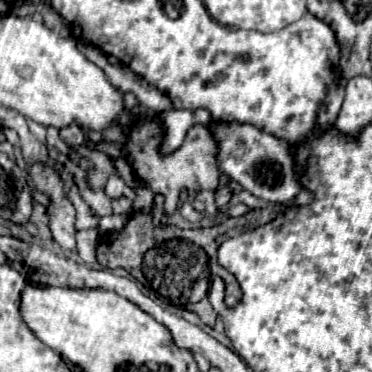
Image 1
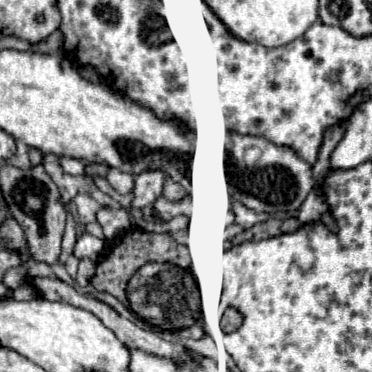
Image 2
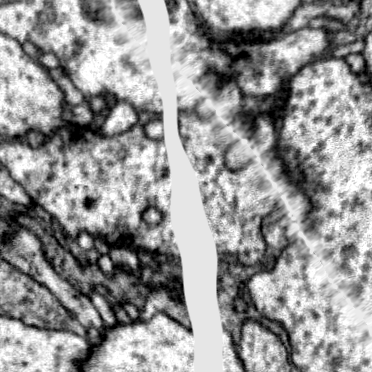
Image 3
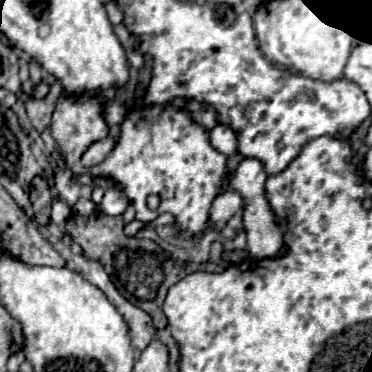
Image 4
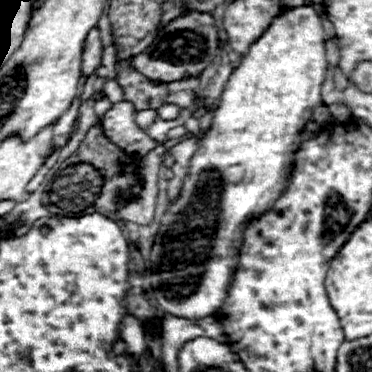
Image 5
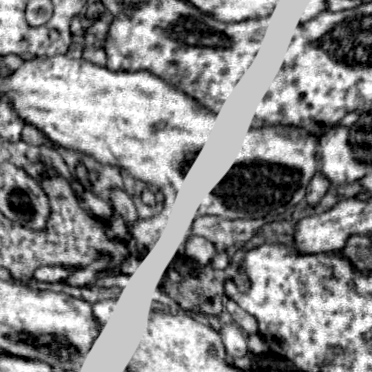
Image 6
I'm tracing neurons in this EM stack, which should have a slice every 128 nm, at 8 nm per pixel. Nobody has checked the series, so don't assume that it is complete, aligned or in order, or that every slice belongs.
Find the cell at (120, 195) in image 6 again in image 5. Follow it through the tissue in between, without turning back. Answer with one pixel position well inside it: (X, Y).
(118, 125)

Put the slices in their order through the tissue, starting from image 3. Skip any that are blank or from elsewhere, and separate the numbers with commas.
3, 4, 1, 2, 5, 6

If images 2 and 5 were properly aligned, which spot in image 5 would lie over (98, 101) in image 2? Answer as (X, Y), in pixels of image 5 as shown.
(277, 130)

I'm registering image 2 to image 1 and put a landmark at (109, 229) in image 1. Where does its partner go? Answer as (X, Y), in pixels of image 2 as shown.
(95, 251)

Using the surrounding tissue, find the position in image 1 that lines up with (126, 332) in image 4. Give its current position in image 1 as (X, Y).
(183, 330)

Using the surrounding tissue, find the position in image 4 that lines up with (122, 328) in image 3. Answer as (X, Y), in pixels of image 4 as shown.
(68, 282)

